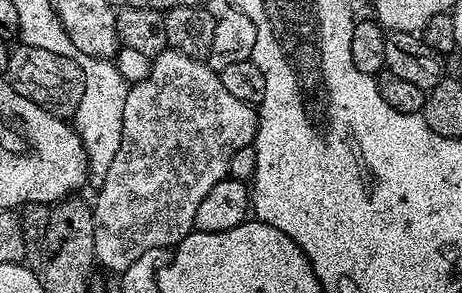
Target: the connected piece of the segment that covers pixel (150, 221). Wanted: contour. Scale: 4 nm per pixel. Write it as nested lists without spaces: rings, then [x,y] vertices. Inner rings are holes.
[[[171,47],[162,50],[157,57],[151,58],[151,65],[146,79],[133,84],[128,90],[122,116],[121,147],[118,148],[118,153],[114,156],[110,171],[106,172],[104,181],[98,186],[100,194],[97,195],[96,201],[94,200],[92,205],[92,214],[94,215],[94,251],[96,252],[97,262],[101,266],[104,264],[106,268],[113,269],[113,274],[119,275],[126,271],[126,267],[130,267],[130,263],[134,263],[134,259],[139,259],[142,255],[146,255],[146,251],[175,247],[187,233],[193,232],[196,229],[196,216],[202,199],[206,199],[206,195],[210,195],[210,187],[214,187],[214,183],[223,181],[229,176],[234,154],[242,151],[242,147],[252,145],[255,142],[257,124],[257,110],[249,102],[242,99],[234,99],[234,95],[230,95],[230,91],[226,91],[226,87],[222,85],[219,72],[211,69],[201,58],[180,53]]]

